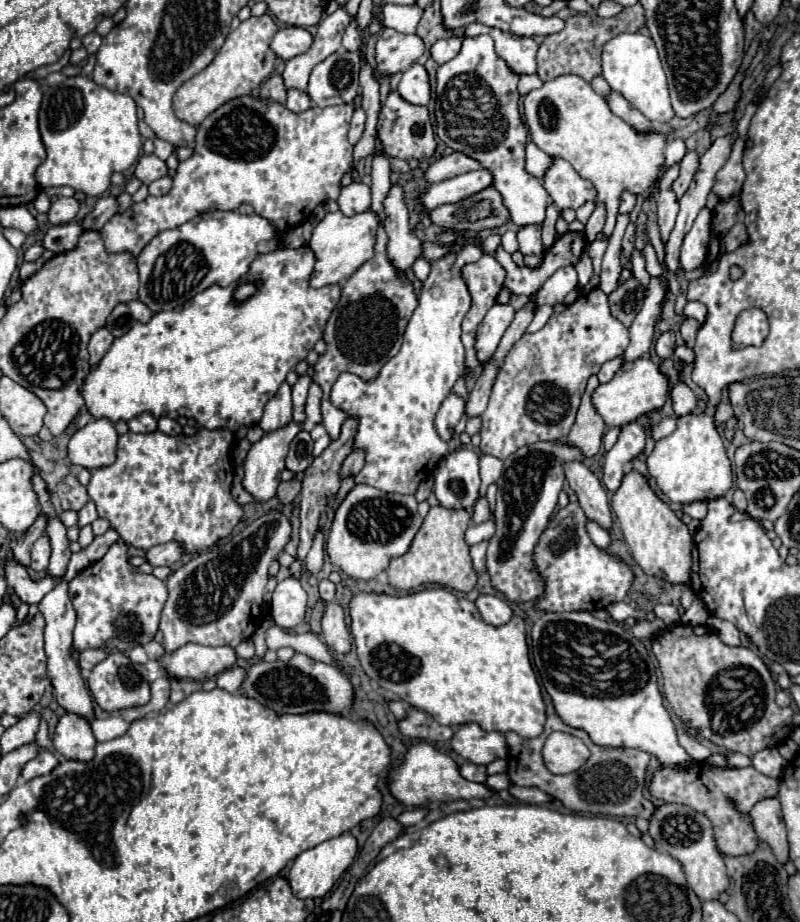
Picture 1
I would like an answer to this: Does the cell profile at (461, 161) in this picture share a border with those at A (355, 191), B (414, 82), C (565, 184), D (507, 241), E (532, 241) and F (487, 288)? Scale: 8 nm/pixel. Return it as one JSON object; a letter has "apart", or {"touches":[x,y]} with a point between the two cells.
{"A":"apart","B":"apart","C":"apart","D":"apart","E":"apart","F":"apart"}

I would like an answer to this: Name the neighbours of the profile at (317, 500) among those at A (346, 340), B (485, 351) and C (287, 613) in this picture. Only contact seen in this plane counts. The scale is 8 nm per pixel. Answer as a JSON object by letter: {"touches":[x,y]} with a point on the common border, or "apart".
{"A":{"touches":[340,430]},"B":"apart","C":{"touches":[296,577]}}

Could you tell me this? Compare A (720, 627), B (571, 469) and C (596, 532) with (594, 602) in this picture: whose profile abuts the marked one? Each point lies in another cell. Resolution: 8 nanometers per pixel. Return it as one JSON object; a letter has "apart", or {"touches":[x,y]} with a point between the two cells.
{"A":"apart","B":{"touches":[582,509]},"C":{"touches":[591,538]}}

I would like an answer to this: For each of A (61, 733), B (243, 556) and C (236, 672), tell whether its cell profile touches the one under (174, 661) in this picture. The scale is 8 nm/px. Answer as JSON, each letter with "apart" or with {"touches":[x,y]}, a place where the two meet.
{"A":"apart","B":{"touches":[201,644]},"C":{"touches":[225,669]}}

